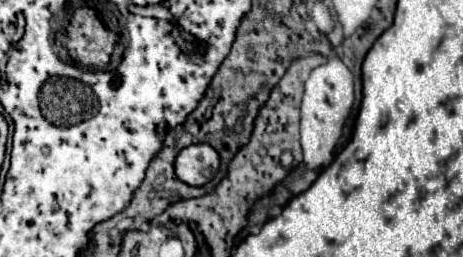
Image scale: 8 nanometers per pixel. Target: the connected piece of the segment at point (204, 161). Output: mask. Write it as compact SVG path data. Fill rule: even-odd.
M206 143L190 145L180 151L180 157L176 157L176 175L180 181L202 187L214 177L220 169L220 157L216 149L212 149Z

